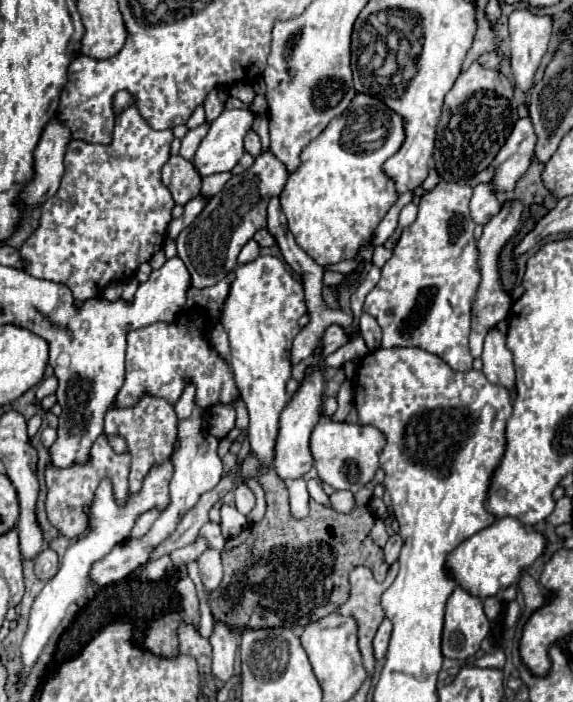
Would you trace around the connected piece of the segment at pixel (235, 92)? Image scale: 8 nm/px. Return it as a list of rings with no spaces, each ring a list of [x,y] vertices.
[[[238,82],[238,84],[234,84],[234,86],[230,88],[230,96],[234,96],[234,98],[242,100],[242,102],[246,104],[246,108],[250,108],[250,106],[252,106],[252,100],[254,100],[254,96],[256,96],[256,92],[252,90],[252,86],[250,86],[250,84]]]

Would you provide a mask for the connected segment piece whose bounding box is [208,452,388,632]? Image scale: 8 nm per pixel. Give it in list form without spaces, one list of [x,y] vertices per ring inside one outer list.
[[[248,454],[242,462],[240,478],[254,478],[264,494],[266,494],[266,516],[258,524],[250,524],[246,530],[242,530],[236,538],[230,538],[222,552],[222,564],[224,564],[224,578],[216,590],[208,594],[208,604],[212,610],[214,620],[226,622],[226,626],[234,630],[258,630],[258,628],[292,628],[292,626],[308,626],[310,622],[316,622],[318,618],[324,618],[326,614],[334,612],[342,602],[348,598],[348,574],[356,566],[368,566],[374,572],[374,578],[378,582],[384,580],[388,572],[388,564],[384,560],[382,548],[378,548],[370,540],[370,528],[374,524],[374,514],[368,510],[368,500],[372,498],[374,482],[368,482],[362,490],[354,494],[358,508],[350,514],[340,514],[332,508],[326,508],[314,500],[310,500],[310,512],[306,518],[296,520],[290,512],[288,504],[288,490],[284,482],[276,476],[274,468],[262,466],[262,462],[256,458],[256,454]]]

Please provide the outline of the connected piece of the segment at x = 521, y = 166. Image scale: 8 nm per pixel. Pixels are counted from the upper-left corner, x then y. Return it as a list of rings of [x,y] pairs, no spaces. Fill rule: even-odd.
[[[530,118],[518,120],[510,138],[506,140],[502,150],[496,154],[494,162],[490,164],[494,168],[494,176],[490,180],[494,194],[514,190],[516,182],[524,176],[524,172],[532,162],[534,146],[536,146],[536,136]]]

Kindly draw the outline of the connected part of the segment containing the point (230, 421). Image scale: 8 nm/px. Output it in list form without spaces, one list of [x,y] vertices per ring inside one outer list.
[[[218,404],[210,408],[210,434],[218,440],[226,438],[228,432],[236,426],[236,412],[230,406]]]

